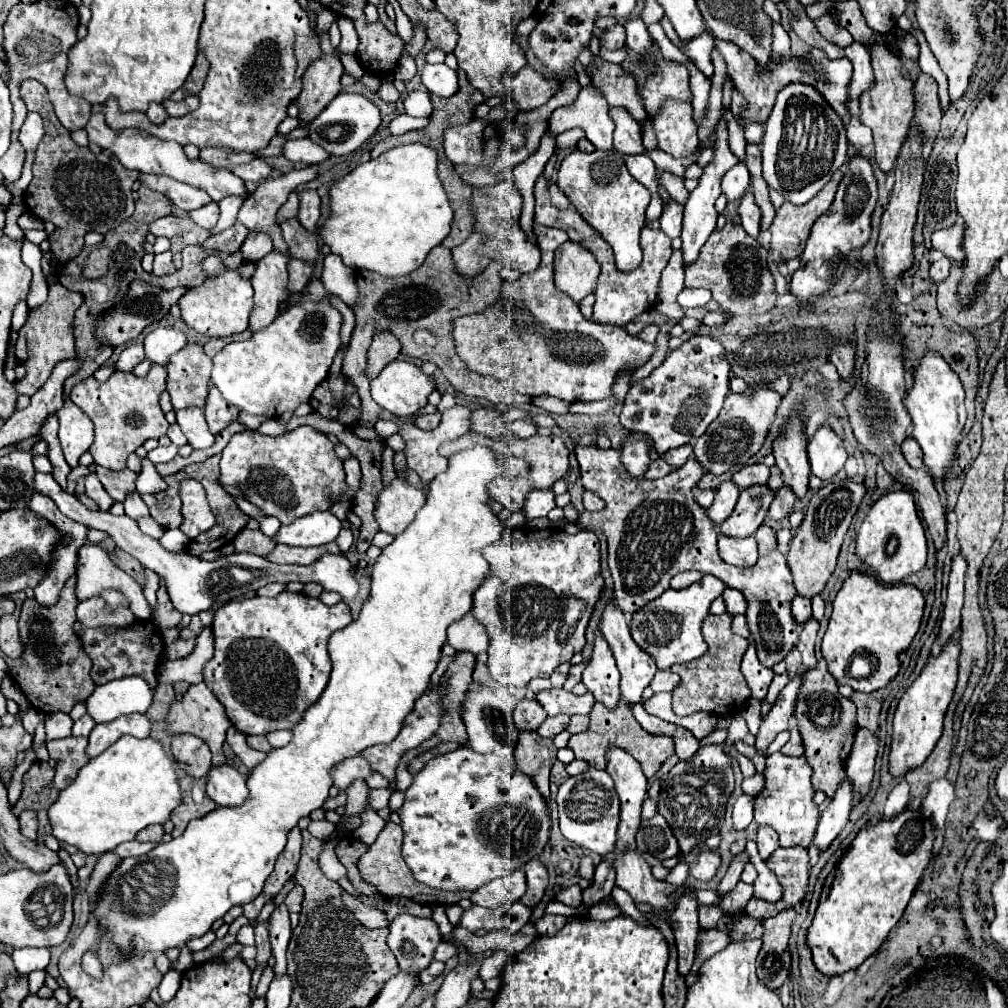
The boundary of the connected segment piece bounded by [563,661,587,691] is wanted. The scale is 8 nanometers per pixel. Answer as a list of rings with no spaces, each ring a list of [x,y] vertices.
[[[583,661],[583,663],[579,663],[579,665],[571,665],[571,671],[569,671],[569,677],[567,677],[567,681],[565,681],[565,689],[573,689],[579,681],[581,681],[581,673],[583,673],[583,667],[587,667],[587,661]]]

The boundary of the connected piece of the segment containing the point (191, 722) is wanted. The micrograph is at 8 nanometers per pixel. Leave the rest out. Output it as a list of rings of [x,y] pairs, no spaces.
[[[205,681],[191,685],[181,701],[173,701],[169,715],[167,715],[167,721],[169,721],[169,731],[173,735],[175,733],[191,733],[191,735],[203,739],[213,753],[213,765],[215,767],[221,767],[225,763],[225,755],[221,751],[221,745],[225,741],[227,729],[231,727],[231,721],[225,715],[225,707],[219,703],[219,699],[213,695],[213,691],[205,685]]]

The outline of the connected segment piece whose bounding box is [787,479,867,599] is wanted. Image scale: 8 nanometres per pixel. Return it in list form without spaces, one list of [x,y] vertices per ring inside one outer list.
[[[851,479],[831,481],[831,483],[823,485],[821,489],[811,491],[811,499],[805,507],[805,519],[791,541],[789,557],[787,557],[787,563],[791,567],[799,595],[811,599],[813,595],[823,591],[827,579],[831,577],[831,573],[837,565],[837,555],[839,555],[843,537],[849,529],[849,523],[851,523],[853,515],[857,513],[865,493],[867,493],[867,487],[863,483],[855,483]]]

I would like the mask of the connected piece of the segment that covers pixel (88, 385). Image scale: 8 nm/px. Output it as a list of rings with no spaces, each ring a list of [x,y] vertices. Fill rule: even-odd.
[[[151,363],[151,369],[145,377],[115,371],[105,383],[89,377],[73,387],[71,401],[95,423],[95,441],[89,453],[95,457],[97,465],[111,471],[123,471],[127,469],[127,455],[131,455],[147,439],[159,439],[167,435],[169,423],[159,407],[159,395],[165,391],[165,377],[165,367]]]

